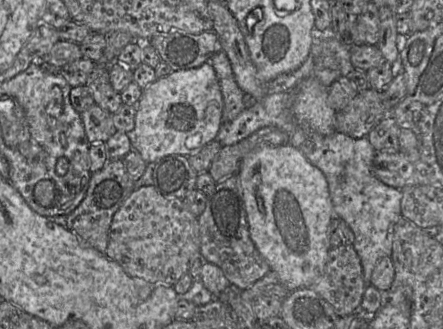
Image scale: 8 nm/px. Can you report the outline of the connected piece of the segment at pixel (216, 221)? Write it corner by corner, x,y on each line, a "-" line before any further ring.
238,175
216,183
214,191
206,196
205,210
197,218
200,257
204,262
220,268
233,288
240,292
245,291
266,276
271,269
250,238

